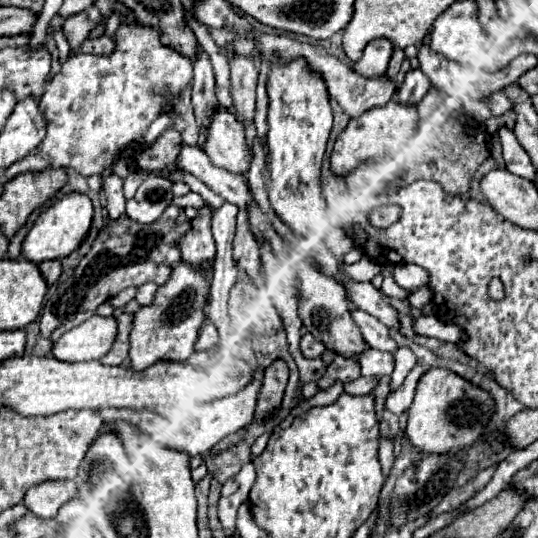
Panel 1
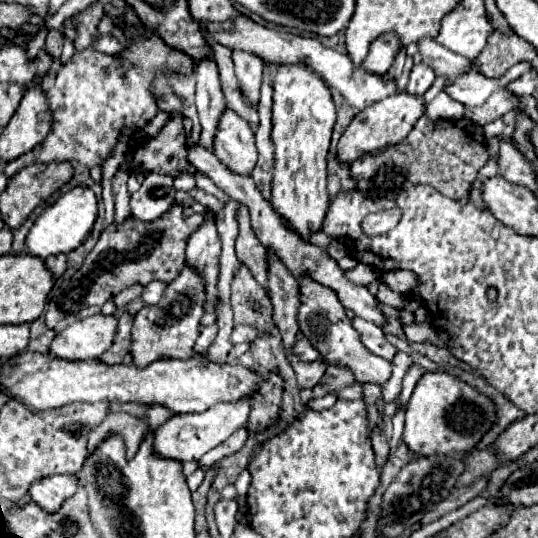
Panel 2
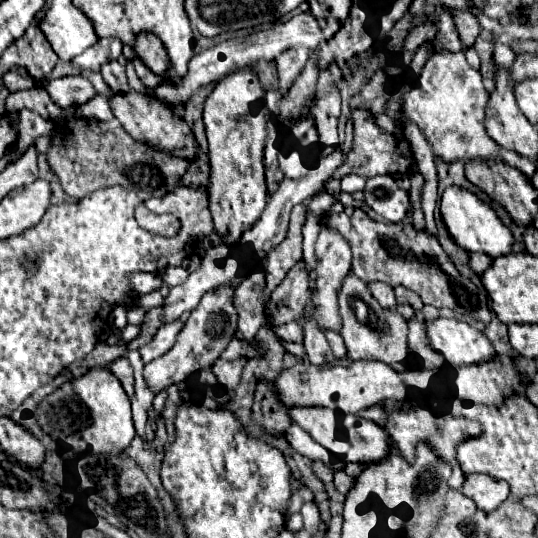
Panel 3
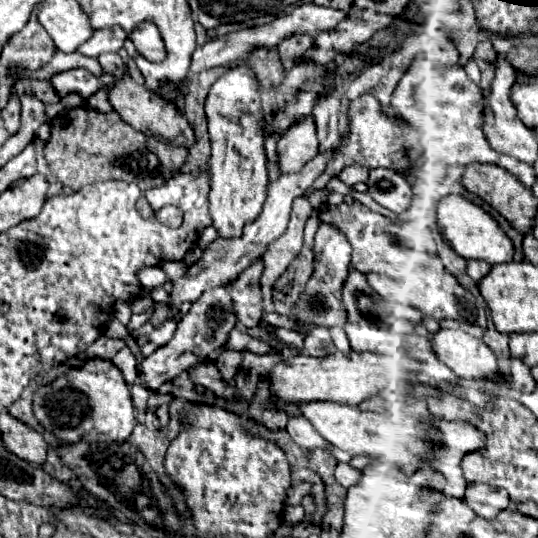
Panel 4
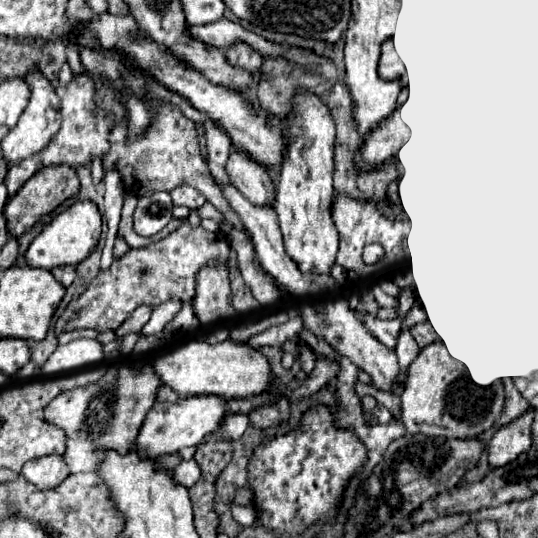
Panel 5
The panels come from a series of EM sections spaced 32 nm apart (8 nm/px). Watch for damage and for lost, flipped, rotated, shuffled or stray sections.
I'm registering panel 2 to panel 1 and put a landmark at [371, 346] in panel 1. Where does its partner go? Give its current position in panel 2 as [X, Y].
[367, 351]

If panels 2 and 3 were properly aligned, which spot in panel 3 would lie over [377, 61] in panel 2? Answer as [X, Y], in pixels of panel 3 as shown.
[160, 61]

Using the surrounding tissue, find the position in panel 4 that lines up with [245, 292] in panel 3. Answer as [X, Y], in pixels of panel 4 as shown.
[246, 283]

